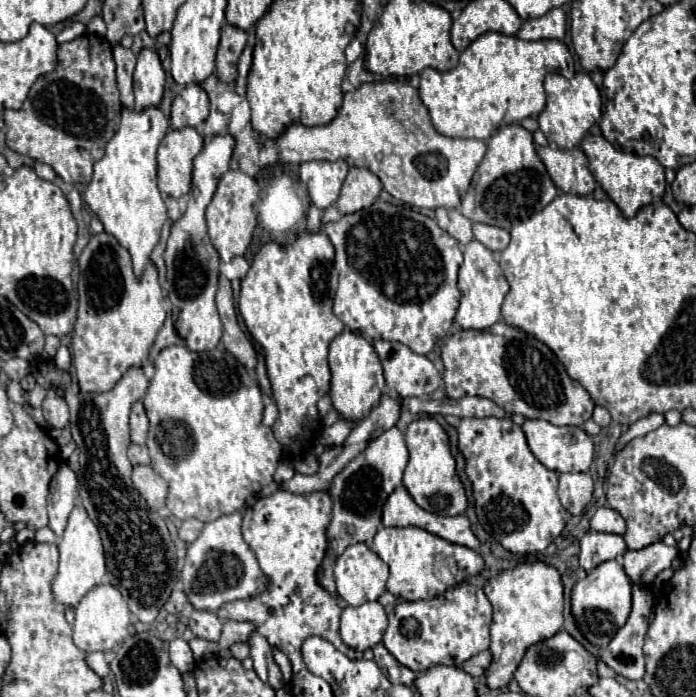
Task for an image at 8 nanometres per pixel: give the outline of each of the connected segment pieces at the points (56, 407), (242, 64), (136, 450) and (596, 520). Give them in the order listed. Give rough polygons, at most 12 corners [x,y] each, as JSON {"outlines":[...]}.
{"outlines":[[[48,393],[42,403],[52,429],[68,427],[70,413],[62,397]],[[248,45],[238,61],[238,75],[246,77],[252,65],[252,47]],[[146,445],[128,447],[132,465],[150,465]],[[600,507],[590,527],[602,533],[626,531],[622,515]]]}

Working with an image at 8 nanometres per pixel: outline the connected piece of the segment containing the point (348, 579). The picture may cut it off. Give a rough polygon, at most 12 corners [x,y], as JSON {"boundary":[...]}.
{"boundary":[[366,543],[350,545],[334,565],[348,605],[386,591],[386,563]]}

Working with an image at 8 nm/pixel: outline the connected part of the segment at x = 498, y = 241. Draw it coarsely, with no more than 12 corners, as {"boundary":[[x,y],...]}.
{"boundary":[[474,223],[474,237],[490,251],[504,251],[510,233]]}

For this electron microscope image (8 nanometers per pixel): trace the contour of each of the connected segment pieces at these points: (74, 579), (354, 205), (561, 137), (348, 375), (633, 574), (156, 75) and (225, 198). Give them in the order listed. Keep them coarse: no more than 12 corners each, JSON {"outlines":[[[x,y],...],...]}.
{"outlines":[[[82,507],[68,517],[52,595],[66,607],[106,575],[100,533]],[[352,167],[336,207],[356,213],[378,199],[382,183],[368,169]],[[548,73],[540,130],[574,149],[601,119],[601,91],[588,73]],[[344,329],[330,343],[334,409],[360,421],[384,393],[372,343]],[[664,541],[626,549],[632,585],[648,587],[672,565],[678,547]],[[144,47],[134,69],[134,109],[160,105],[166,73]],[[230,169],[206,209],[224,263],[244,255],[256,227],[258,183]]]}

